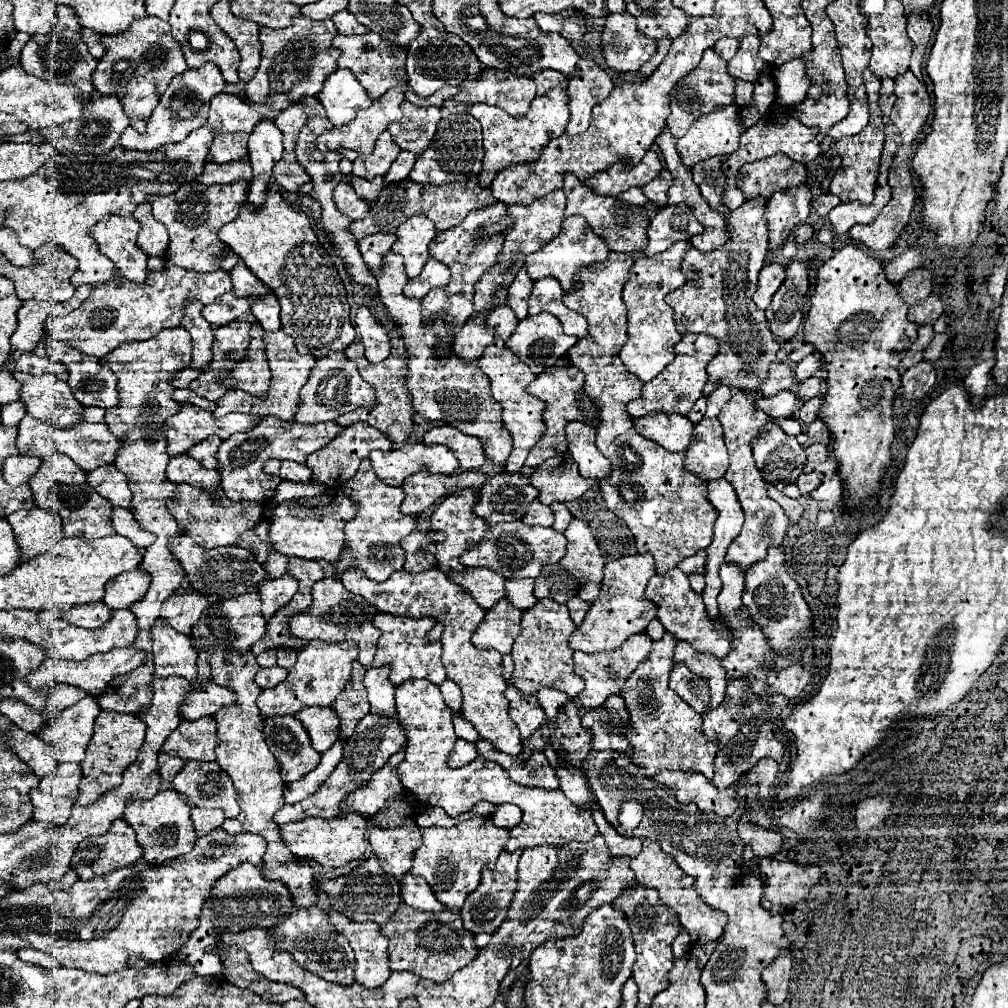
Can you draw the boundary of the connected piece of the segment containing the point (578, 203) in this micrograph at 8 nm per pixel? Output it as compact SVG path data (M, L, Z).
M565 176L563 192L567 196L567 208L565 216L583 216L589 226L607 240L609 250L613 252L625 252L625 254L643 254L645 246L649 244L647 240L647 226L651 222L647 204L649 200L645 198L641 188L631 188L619 196L601 196L593 188L581 184L575 176Z

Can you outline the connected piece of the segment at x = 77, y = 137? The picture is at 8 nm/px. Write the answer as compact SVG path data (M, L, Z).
M111 94L111 96L93 98L93 100L89 102L89 108L85 108L85 116L81 116L81 120L69 120L69 122L57 126L57 128L45 128L45 132L41 132L41 134L45 134L47 142L51 142L53 148L55 148L59 154L65 154L65 156L67 156L67 154L105 154L105 152L111 152L111 150L113 150L113 146L119 142L121 132L123 132L127 126L129 126L129 118L127 118L127 114L125 114L125 110L123 110L123 102L121 102L119 96Z

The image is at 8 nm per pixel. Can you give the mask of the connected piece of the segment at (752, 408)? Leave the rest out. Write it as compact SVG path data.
M736 391L733 392L729 404L721 410L721 424L723 424L725 444L729 448L729 460L731 460L725 478L735 486L737 498L739 498L741 508L745 512L743 530L733 540L733 544L729 544L725 560L733 560L735 564L741 564L743 570L749 568L751 564L755 564L757 560L763 560L767 556L769 546L781 544L783 538L785 538L785 532L787 532L787 524L789 524L789 520L785 518L781 506L767 496L765 480L761 478L761 472L759 472L759 468L755 466L755 460L753 460L751 442L757 440L761 436L761 428L765 428L773 420L755 406L755 402L759 398L763 398L761 392L752 395L743 391Z

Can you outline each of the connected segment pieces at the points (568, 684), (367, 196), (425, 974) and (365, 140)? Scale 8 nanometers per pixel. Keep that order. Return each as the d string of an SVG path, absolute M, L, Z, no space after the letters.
M549 598L539 600L533 608L523 612L521 628L523 632L511 650L515 662L511 684L525 694L535 694L539 686L549 686L565 692L569 698L575 698L583 688L583 680L573 672L573 650L569 648L569 636L575 630L575 624L569 616L569 608Z
M377 176L377 178L373 178L373 180L361 180L361 178L353 178L353 182L351 182L351 186L355 188L355 192L357 192L357 196L359 198L363 198L363 200L367 200L367 202L375 202L377 200L377 196L379 196L379 192L381 192L381 188L383 188L383 176Z
M403 902L399 904L395 916L381 928L381 932L389 936L391 970L407 970L433 982L449 980L453 972L471 964L479 954L479 948L475 946L475 936L463 928L459 916L449 916L449 920L437 920L437 914L419 912Z
M399 88L387 90L387 92L385 92L379 100L375 100L369 108L357 110L355 120L351 120L349 124L339 126L339 128L331 128L331 130L323 132L323 134L317 138L317 150L319 150L319 152L331 152L331 150L337 150L337 148L347 148L347 150L355 150L355 152L359 152L359 154L371 154L377 136L387 130L387 124L389 124L389 122L401 118L401 108L399 108L399 106L401 106L405 100L407 100L407 98L405 98L405 92L403 92L403 90L399 90Z

